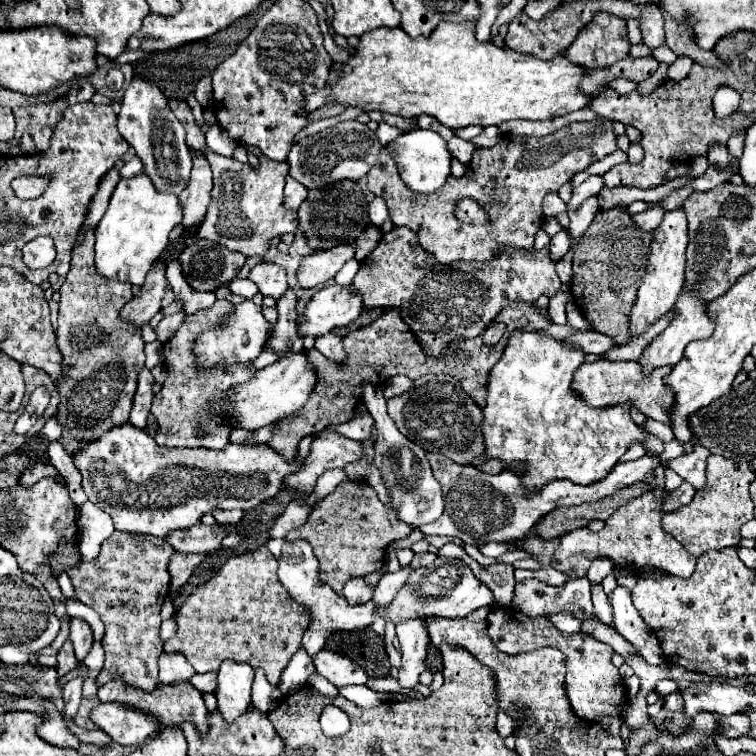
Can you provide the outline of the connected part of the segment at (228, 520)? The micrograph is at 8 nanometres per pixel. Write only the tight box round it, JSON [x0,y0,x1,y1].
[211,508,243,526]

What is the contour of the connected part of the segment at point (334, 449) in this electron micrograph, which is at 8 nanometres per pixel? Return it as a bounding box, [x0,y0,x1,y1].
[283,430,363,494]

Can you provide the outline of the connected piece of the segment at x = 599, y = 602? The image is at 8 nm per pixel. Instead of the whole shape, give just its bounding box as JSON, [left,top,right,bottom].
[591,584,614,627]

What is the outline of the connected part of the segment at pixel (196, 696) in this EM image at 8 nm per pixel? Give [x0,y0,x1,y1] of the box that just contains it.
[97,680,209,736]

